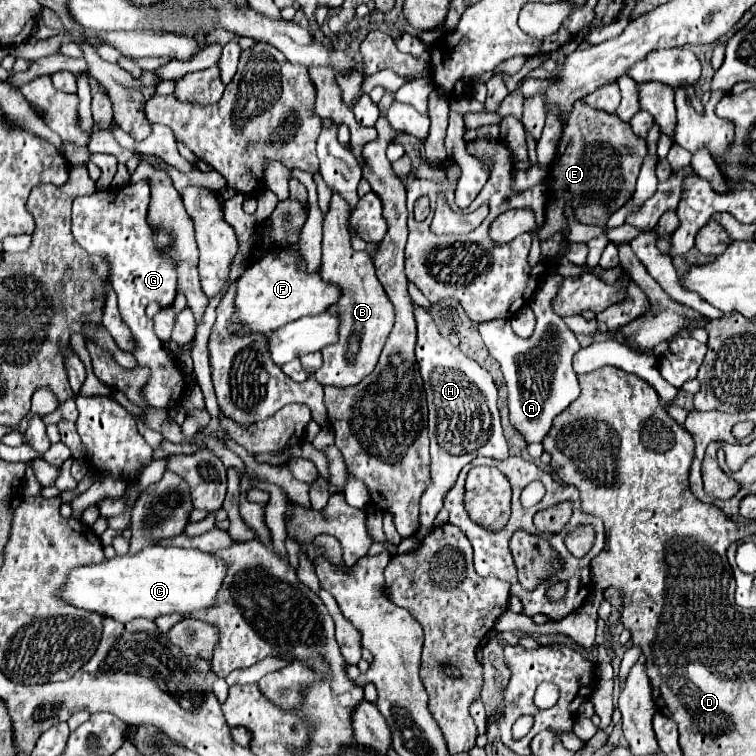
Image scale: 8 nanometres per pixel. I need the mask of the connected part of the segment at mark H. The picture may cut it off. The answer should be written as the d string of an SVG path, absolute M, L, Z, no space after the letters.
M414 305L414 319L418 327L416 361L428 397L428 431L430 431L430 457L432 457L432 485L420 499L420 527L432 527L438 511L442 509L444 493L454 485L460 469L476 457L494 457L504 461L508 445L500 425L496 407L496 385L486 369L468 359L460 349L452 349L448 339L442 339L430 313Z

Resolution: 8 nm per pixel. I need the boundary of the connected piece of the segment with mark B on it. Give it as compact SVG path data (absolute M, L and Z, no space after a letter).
M332 195L330 211L324 217L322 277L326 277L326 281L342 285L342 301L330 307L330 311L340 313L342 317L342 331L340 341L336 345L322 349L324 365L316 371L314 377L322 385L334 387L356 385L358 381L362 381L362 377L372 373L390 335L390 329L394 327L394 305L386 297L386 291L376 277L372 257L366 251L354 251L350 245L350 235L346 229L348 215L350 209L346 209L346 201L342 201L342 197Z

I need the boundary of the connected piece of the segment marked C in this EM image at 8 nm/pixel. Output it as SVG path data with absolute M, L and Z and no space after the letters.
M154 545L136 555L116 555L102 565L86 565L70 571L60 597L74 607L96 611L122 623L134 617L154 619L168 613L188 615L216 605L226 571L228 565L212 553Z

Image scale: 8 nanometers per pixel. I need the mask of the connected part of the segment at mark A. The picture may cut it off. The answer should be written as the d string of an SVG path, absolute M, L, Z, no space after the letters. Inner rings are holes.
M542 303L542 307L544 309L538 309L534 335L528 339L520 339L512 331L508 319L472 322L472 327L482 333L490 355L496 357L502 367L508 387L508 417L512 427L526 443L542 443L552 427L552 419L560 415L580 395L578 375L572 367L572 359L582 347L564 319L550 311L550 303ZM536 357L542 357L542 367L534 363Z

